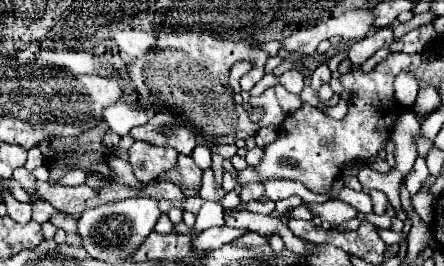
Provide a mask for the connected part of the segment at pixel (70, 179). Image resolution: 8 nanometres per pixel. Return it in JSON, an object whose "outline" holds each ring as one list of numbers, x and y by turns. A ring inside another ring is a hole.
{"outline":[[76,169,76,171,70,171,70,173,66,173,64,177,62,177,62,185,80,185,80,183,84,183,84,179,88,177,88,173,84,173,84,171,80,171,80,169]]}

